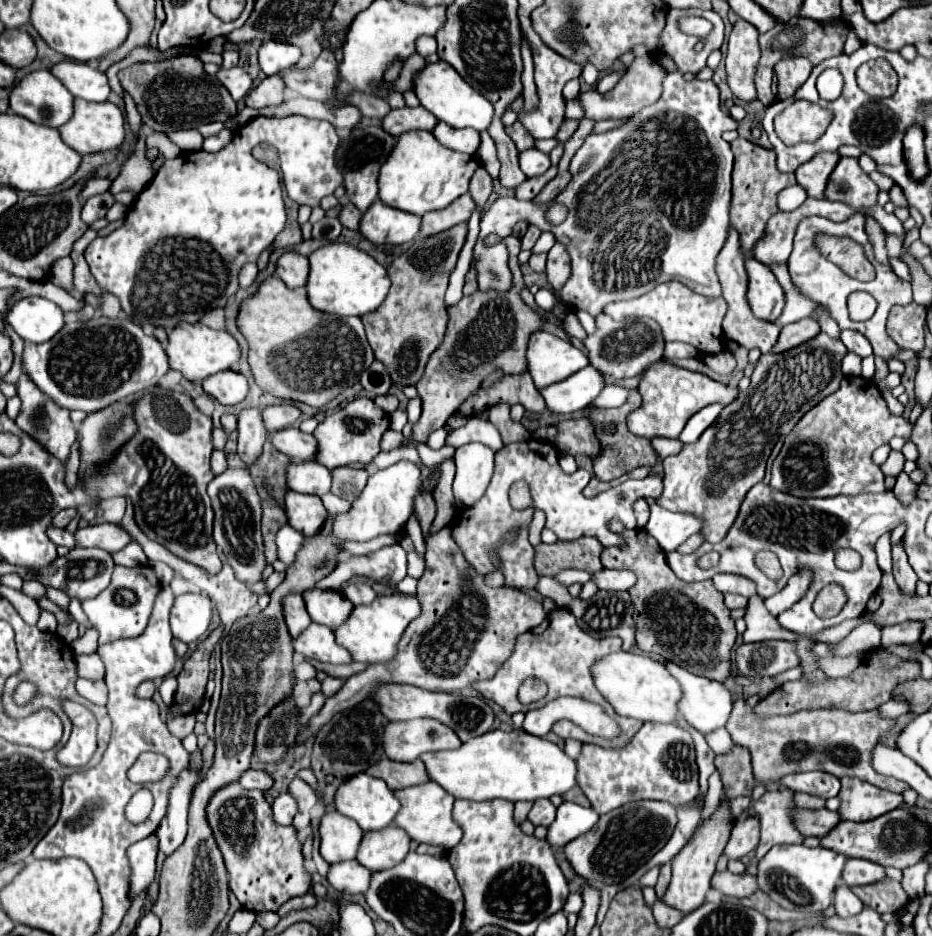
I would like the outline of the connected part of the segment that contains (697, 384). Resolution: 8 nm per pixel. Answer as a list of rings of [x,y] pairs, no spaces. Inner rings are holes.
[[[657,361],[657,365],[649,365],[645,369],[645,375],[639,383],[639,393],[643,397],[643,403],[639,409],[635,409],[627,417],[627,425],[631,433],[637,433],[639,437],[679,437],[685,423],[693,413],[697,413],[701,407],[721,401],[729,405],[737,397],[737,387],[721,385],[701,373],[687,371],[675,365],[669,365],[665,361]]]

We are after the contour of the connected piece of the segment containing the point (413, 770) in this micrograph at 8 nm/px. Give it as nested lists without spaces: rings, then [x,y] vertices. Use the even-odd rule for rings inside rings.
[[[385,757],[377,765],[373,765],[373,769],[367,769],[367,773],[371,777],[383,779],[389,785],[389,789],[393,789],[393,791],[431,781],[429,775],[427,775],[425,765],[421,761],[397,763],[397,761],[391,761],[391,759]]]

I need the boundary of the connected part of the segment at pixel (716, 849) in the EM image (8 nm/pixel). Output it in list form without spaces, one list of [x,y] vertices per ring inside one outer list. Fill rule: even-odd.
[[[723,799],[717,813],[697,829],[697,837],[693,837],[693,841],[689,841],[689,845],[685,845],[685,849],[681,849],[681,853],[677,853],[677,857],[673,859],[673,879],[671,879],[665,895],[661,897],[661,901],[665,905],[687,915],[705,903],[705,893],[711,889],[715,863],[727,845],[731,825],[733,823],[731,823],[731,817],[727,811],[727,801]]]

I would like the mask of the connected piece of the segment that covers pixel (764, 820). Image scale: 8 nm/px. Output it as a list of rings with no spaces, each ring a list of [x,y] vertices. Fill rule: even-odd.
[[[791,789],[767,791],[755,801],[753,809],[761,821],[761,841],[757,845],[757,859],[761,859],[773,845],[781,843],[803,843],[805,835],[797,831],[793,823],[795,793]]]

